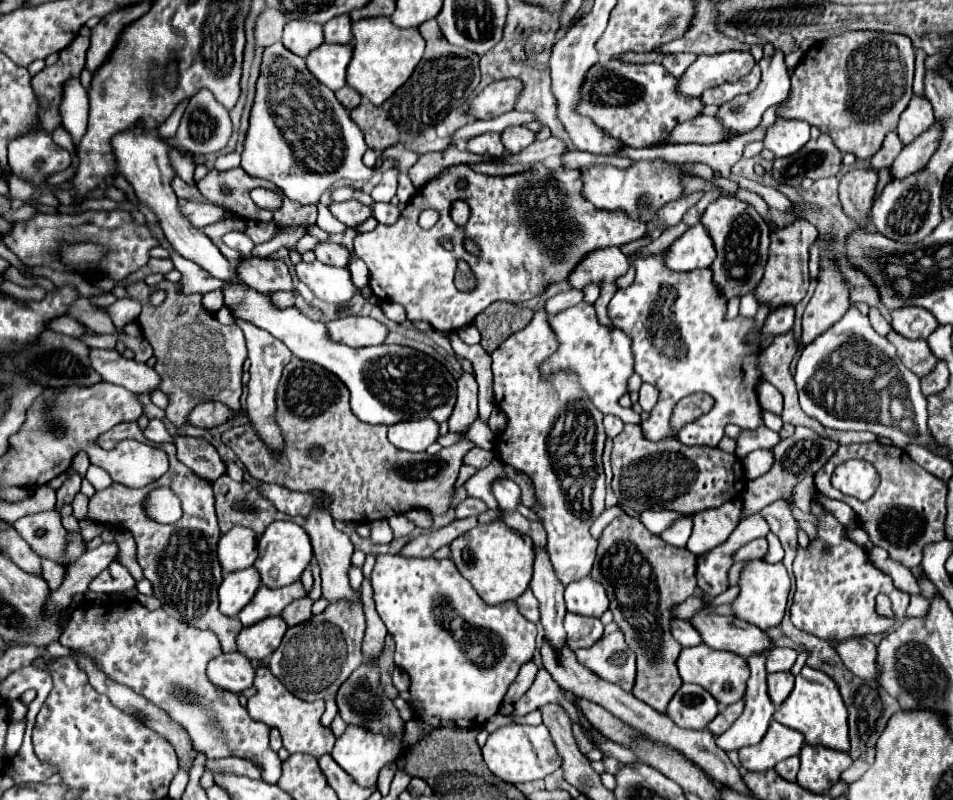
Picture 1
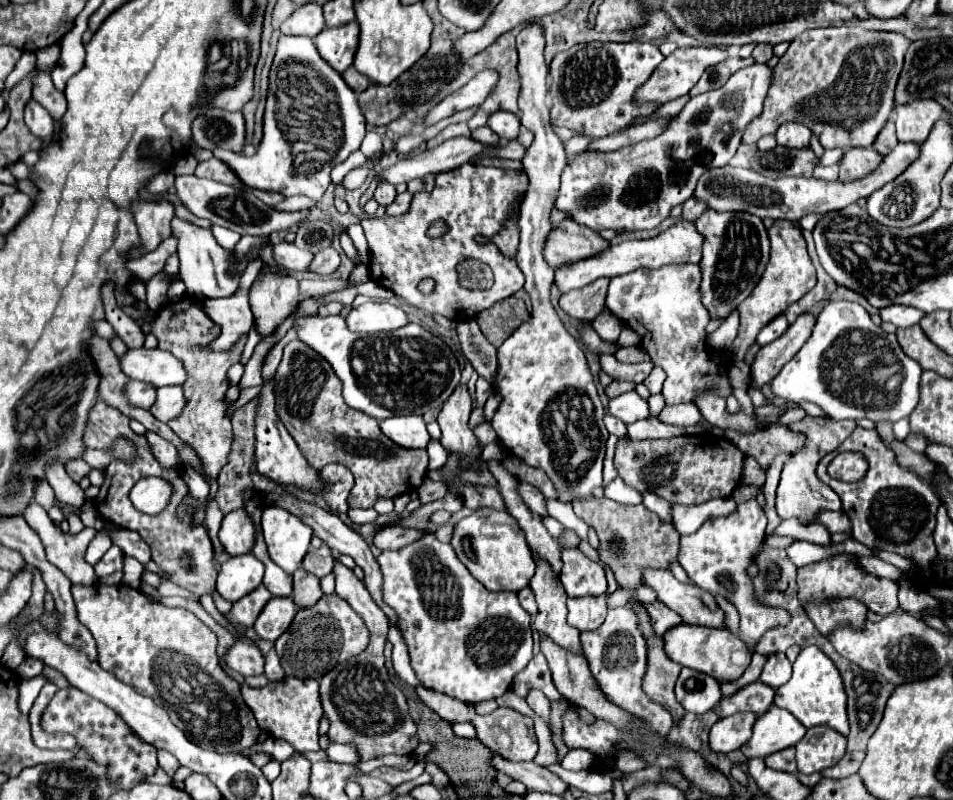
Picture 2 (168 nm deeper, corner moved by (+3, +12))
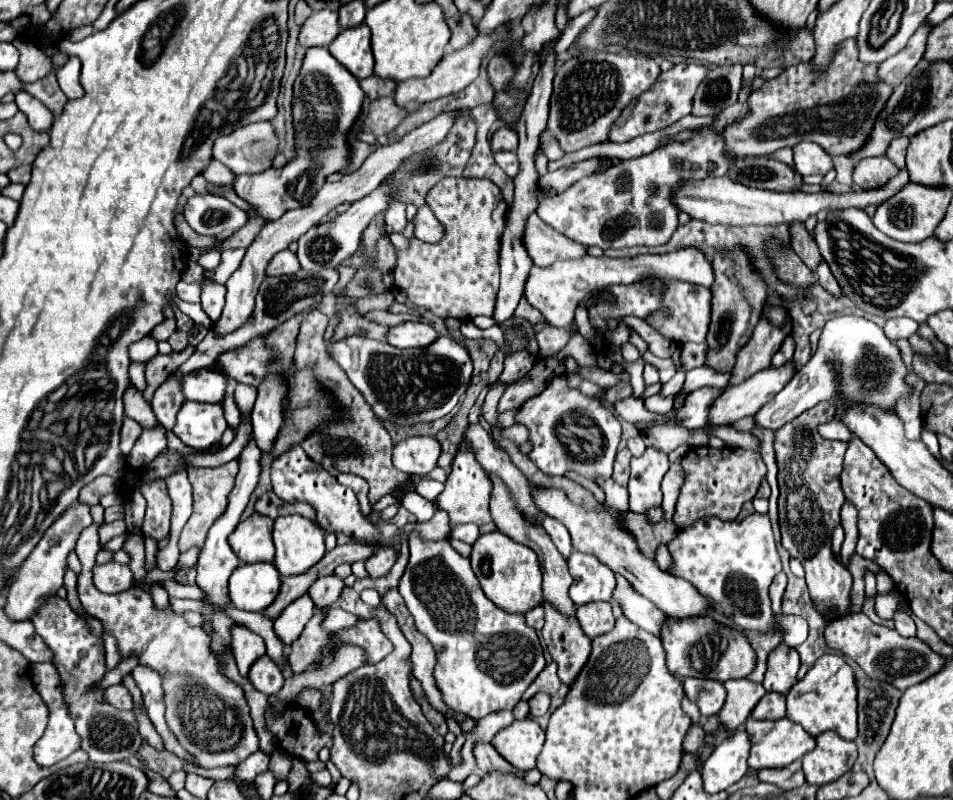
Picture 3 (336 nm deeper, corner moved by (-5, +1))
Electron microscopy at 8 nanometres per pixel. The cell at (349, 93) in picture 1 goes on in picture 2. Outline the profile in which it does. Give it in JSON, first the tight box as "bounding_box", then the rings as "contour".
{"bounding_box":[342,67,370,95],"contour":[[[350,67],[348,71],[344,71],[342,77],[344,77],[344,81],[352,87],[352,91],[356,91],[356,95],[360,95],[362,91],[366,91],[368,85],[370,85],[370,79],[368,79],[366,75],[358,73],[354,67]]]}

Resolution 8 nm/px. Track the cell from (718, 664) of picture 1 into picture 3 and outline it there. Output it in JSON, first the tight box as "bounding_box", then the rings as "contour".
{"bounding_box":[662,616,756,680],"contour":[[[710,616],[704,618],[668,618],[662,628],[662,646],[666,650],[666,664],[672,674],[694,676],[708,680],[738,680],[746,678],[756,668],[756,654],[740,630],[728,628]]]}

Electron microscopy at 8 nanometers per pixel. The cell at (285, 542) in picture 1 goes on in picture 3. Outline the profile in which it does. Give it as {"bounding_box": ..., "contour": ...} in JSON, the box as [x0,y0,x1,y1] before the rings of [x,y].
{"bounding_box":[274,516,324,576],"contour":[[[280,516],[274,520],[274,566],[282,576],[304,574],[324,556],[324,534],[304,516]]]}

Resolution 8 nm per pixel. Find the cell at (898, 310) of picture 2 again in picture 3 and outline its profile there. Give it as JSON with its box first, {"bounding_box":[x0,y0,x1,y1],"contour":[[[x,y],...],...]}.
{"bounding_box":[884,318,918,340],"contour":[[[890,318],[884,324],[884,332],[890,340],[910,338],[918,330],[918,322],[912,318]]]}

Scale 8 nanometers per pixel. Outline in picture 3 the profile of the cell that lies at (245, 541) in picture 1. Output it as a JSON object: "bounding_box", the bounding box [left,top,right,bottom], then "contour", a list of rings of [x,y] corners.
{"bounding_box":[228,512,274,564],"contour":[[[254,512],[236,526],[236,530],[228,536],[228,542],[234,554],[240,558],[240,562],[244,564],[272,562],[274,558],[272,524],[274,524],[272,518]]]}

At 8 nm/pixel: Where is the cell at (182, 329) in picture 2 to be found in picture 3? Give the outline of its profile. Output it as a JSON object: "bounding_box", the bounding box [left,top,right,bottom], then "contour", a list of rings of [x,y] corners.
{"bounding_box":[178,458,238,550],"contour":[[[236,458],[222,464],[222,466],[216,466],[216,468],[188,468],[188,478],[190,478],[190,484],[194,488],[194,512],[180,534],[180,542],[178,542],[180,550],[188,550],[190,546],[200,546],[200,548],[204,546],[208,528],[226,510],[228,494],[234,486],[236,474],[238,474],[238,460]]]}

